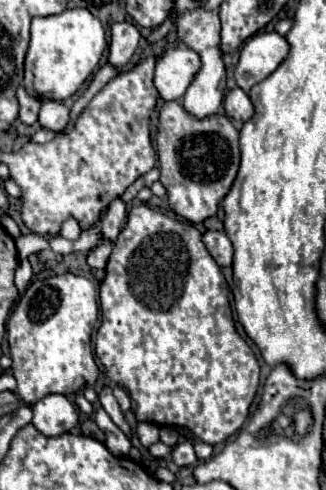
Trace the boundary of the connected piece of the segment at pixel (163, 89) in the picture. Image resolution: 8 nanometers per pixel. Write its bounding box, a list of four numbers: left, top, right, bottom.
[154,47,200,101]

